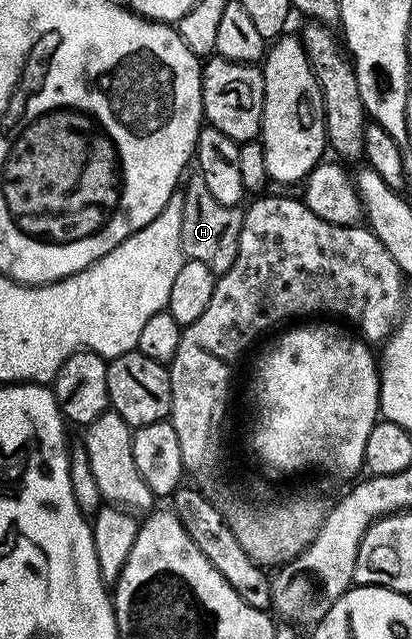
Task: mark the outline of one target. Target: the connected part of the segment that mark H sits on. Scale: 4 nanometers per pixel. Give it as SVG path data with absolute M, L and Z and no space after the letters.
M197 172L192 173L192 178L186 179L182 187L183 215L181 216L181 248L184 259L192 258L201 260L215 275L224 274L229 268L233 268L233 260L237 260L237 240L241 240L241 228L243 227L244 211L239 206L226 206L220 204L216 198L205 188L205 180Z

